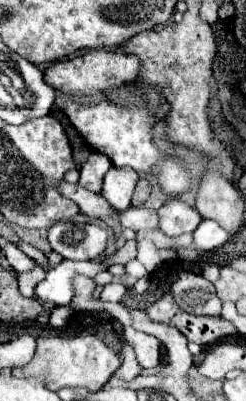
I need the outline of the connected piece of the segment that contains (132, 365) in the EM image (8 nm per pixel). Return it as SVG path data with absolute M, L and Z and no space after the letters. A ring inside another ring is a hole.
M123 341L121 355L123 355L123 365L119 367L119 375L115 375L115 377L121 379L121 381L133 381L135 377L141 375L141 367L137 365L137 359L135 359L135 353L133 353L133 347L131 347L127 341Z

